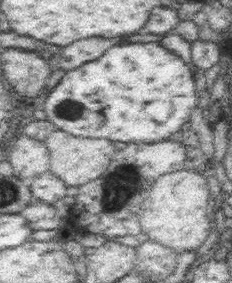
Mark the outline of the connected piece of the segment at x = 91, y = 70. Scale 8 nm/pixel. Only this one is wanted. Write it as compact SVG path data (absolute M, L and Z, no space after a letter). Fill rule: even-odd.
M129 43L109 49L105 57L93 63L67 71L61 83L49 88L43 109L51 123L71 135L153 143L181 131L197 99L193 71L179 55L159 43Z

